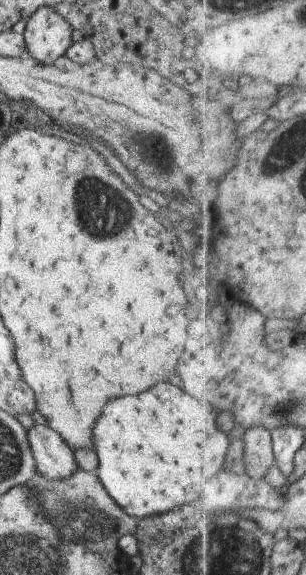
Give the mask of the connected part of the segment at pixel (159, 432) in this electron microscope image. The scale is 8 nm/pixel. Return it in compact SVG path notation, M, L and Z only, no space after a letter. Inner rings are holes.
M160 382L136 396L122 396L104 404L92 428L92 449L97 456L95 475L112 500L137 519L166 512L180 504L190 516L198 515L203 508L205 486L210 486L214 476L224 479L226 470L233 464L231 458L237 447L235 433L226 414L214 410L210 402L202 404L176 386Z

